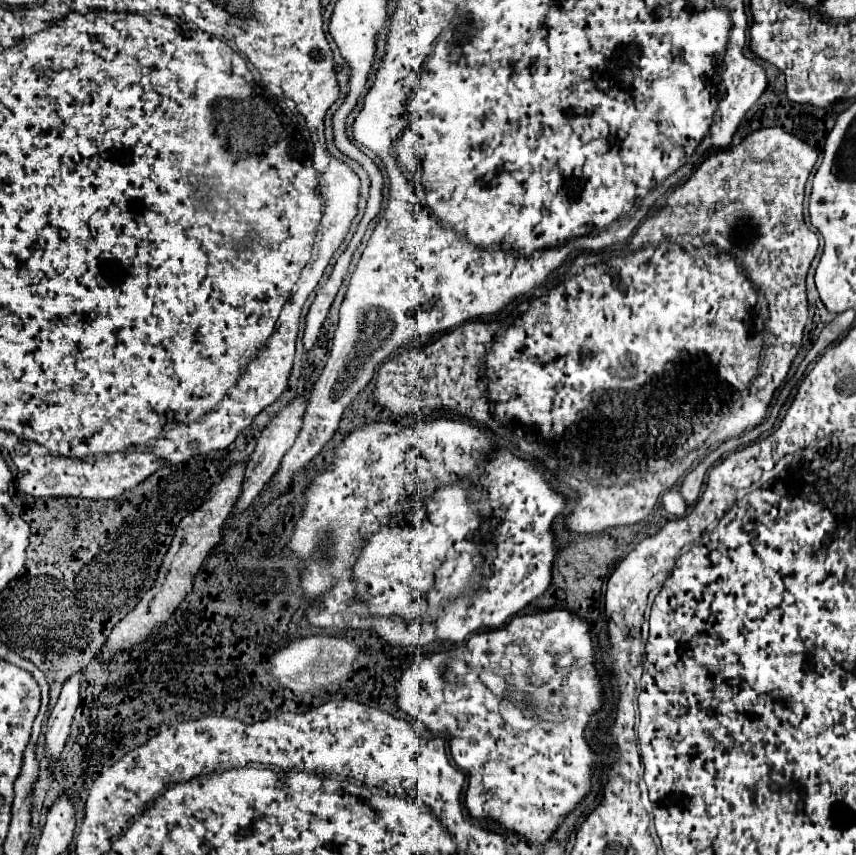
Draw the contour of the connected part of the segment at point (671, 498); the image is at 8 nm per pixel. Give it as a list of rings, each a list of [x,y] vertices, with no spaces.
[[[676,489],[664,493],[662,505],[664,505],[664,509],[666,509],[670,515],[674,515],[674,517],[684,517],[684,515],[686,515],[686,509],[688,509],[688,507],[686,507],[686,501],[682,499],[682,495],[680,495]]]

